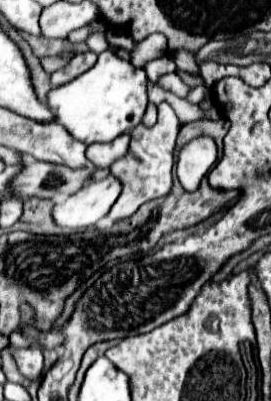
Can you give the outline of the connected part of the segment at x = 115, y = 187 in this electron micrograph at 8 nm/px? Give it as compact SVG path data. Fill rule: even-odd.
M108 174L104 180L90 182L76 194L68 196L64 202L54 206L54 222L64 228L82 230L94 226L102 216L106 216L112 204L122 192L122 182Z

